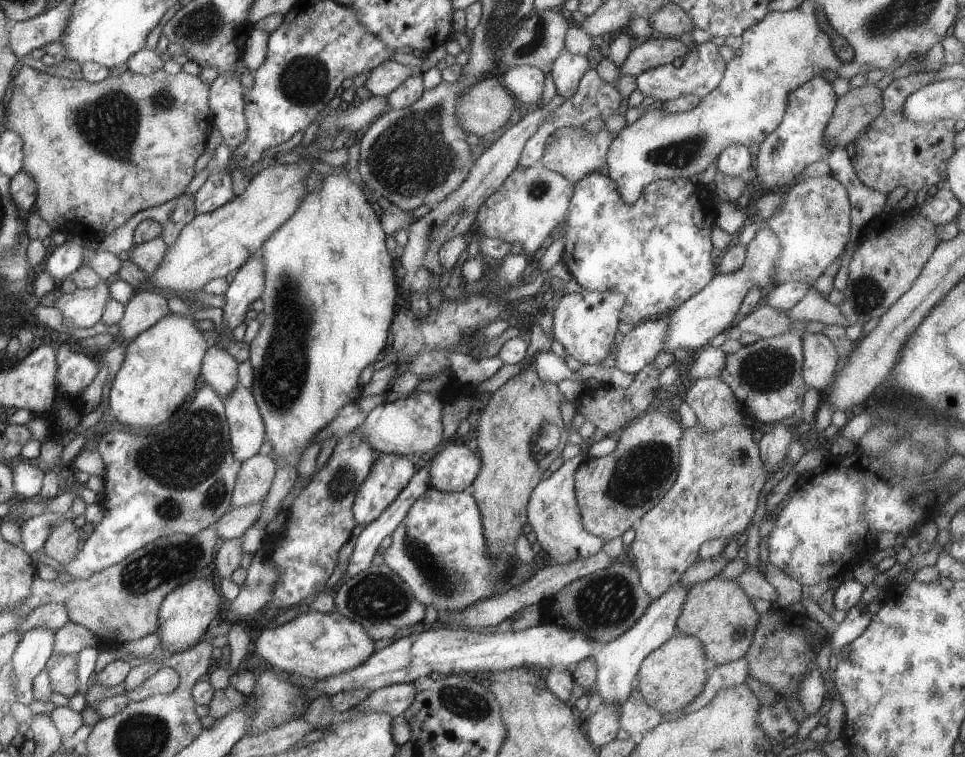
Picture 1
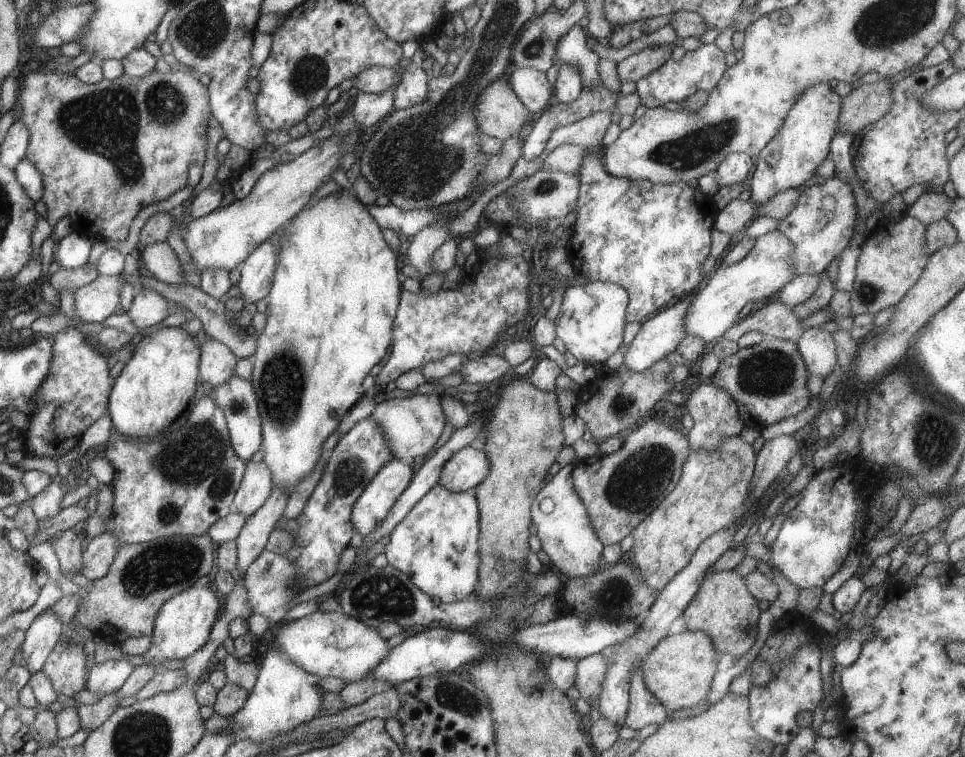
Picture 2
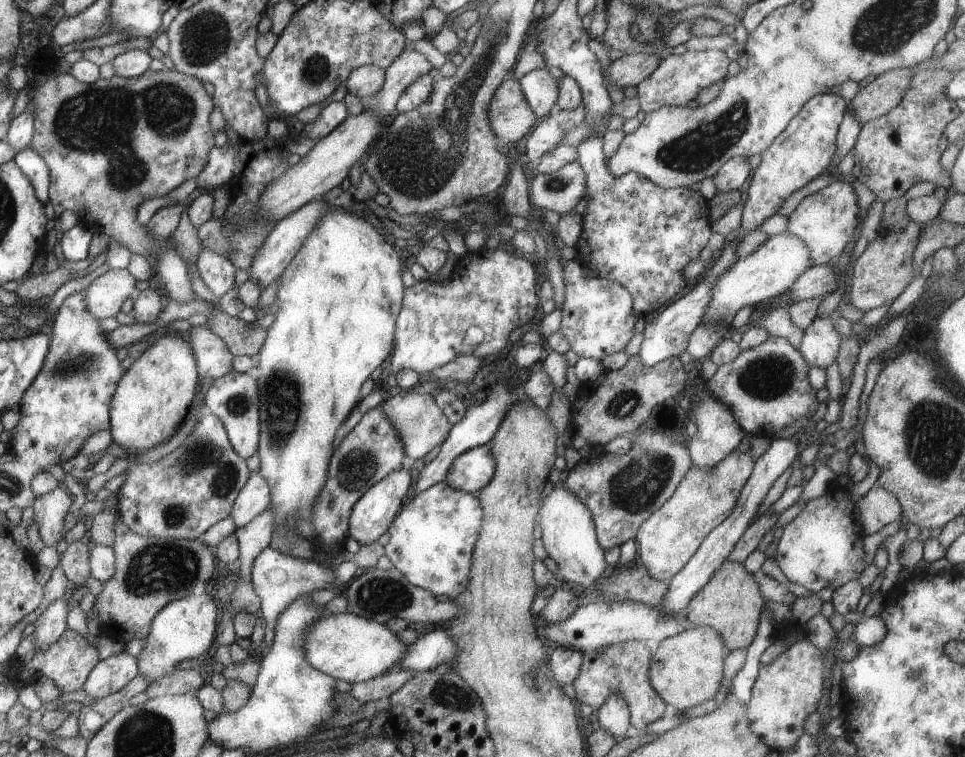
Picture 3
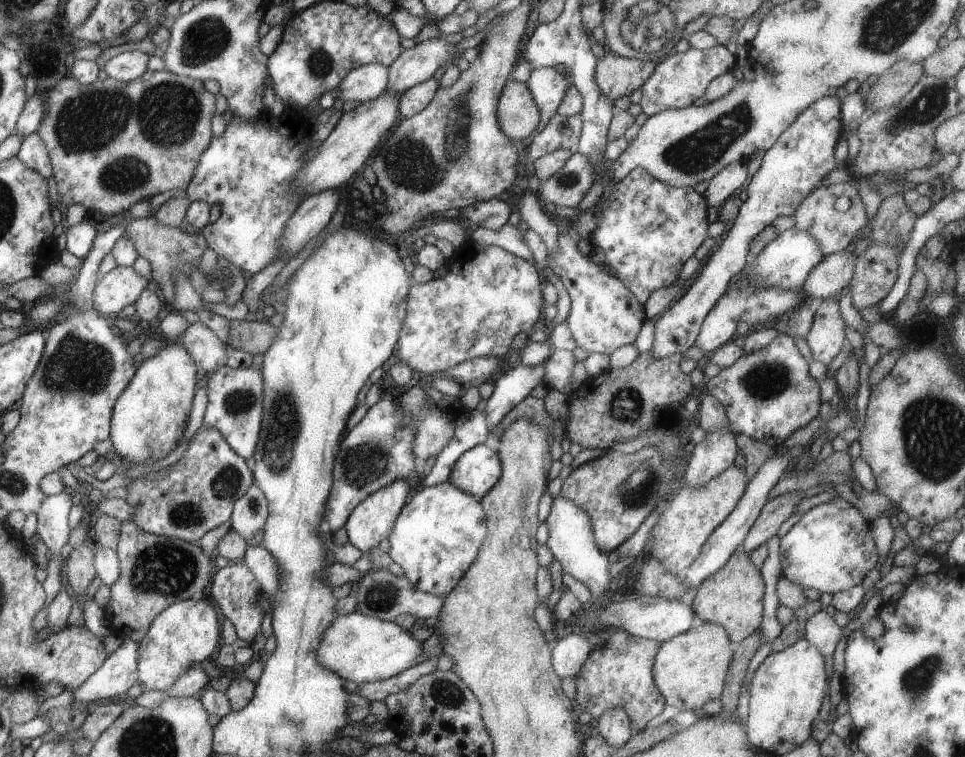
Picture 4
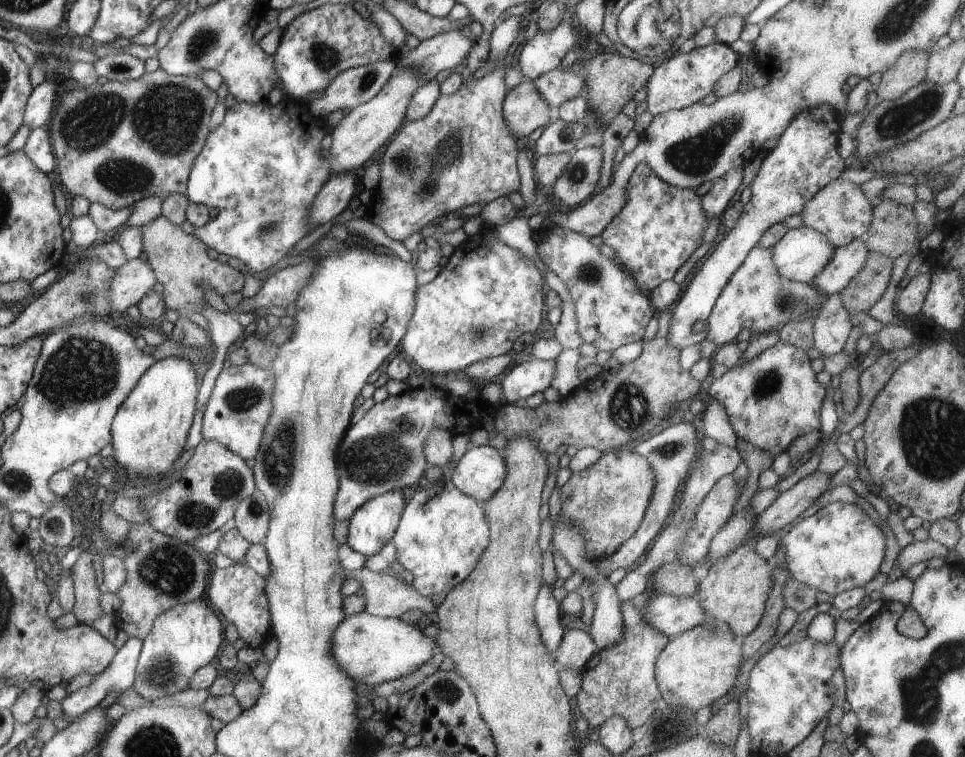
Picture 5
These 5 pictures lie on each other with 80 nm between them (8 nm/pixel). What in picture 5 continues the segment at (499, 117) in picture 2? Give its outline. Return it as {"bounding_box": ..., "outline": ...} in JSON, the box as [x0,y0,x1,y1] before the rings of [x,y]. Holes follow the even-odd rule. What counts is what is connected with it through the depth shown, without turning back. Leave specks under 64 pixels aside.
{"bounding_box":[502,78,550,139],"outline":[[[526,78],[507,90],[502,114],[510,134],[516,139],[528,137],[537,128],[547,128],[550,124],[548,102],[540,96],[534,82]]]}

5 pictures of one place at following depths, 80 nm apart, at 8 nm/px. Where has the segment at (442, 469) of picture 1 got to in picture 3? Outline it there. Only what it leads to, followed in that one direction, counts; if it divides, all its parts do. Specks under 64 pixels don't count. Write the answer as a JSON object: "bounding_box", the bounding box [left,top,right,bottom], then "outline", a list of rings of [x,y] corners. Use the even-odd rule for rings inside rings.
{"bounding_box":[445,445,495,496],"outline":[[[486,445],[477,446],[458,455],[445,481],[452,488],[477,496],[492,480],[495,466],[491,450]]]}

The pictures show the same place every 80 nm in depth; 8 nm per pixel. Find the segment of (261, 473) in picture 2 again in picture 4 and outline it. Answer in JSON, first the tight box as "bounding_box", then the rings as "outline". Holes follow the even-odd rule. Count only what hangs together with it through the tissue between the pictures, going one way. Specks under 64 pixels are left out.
{"bounding_box":[229,484,269,539],"outline":[[[254,484],[246,495],[237,501],[229,522],[231,529],[246,539],[257,536],[257,533],[265,528],[267,519],[269,519],[269,500],[262,492],[261,486]]]}

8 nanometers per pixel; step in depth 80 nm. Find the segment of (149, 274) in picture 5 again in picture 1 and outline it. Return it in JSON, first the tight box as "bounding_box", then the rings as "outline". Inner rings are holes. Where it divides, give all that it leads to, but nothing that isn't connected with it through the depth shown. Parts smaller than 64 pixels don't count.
{"bounding_box":[54,281,111,328],"outline":[[[100,281],[89,289],[76,289],[71,293],[63,293],[56,287],[57,302],[54,307],[60,309],[63,318],[73,324],[73,327],[88,328],[101,321],[102,313],[108,304],[111,281]]]}

